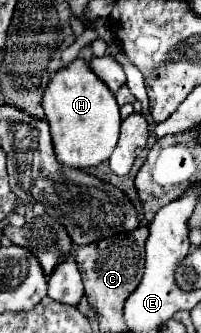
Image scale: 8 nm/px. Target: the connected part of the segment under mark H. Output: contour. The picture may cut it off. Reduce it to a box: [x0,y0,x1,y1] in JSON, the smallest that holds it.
[43,59,119,169]

